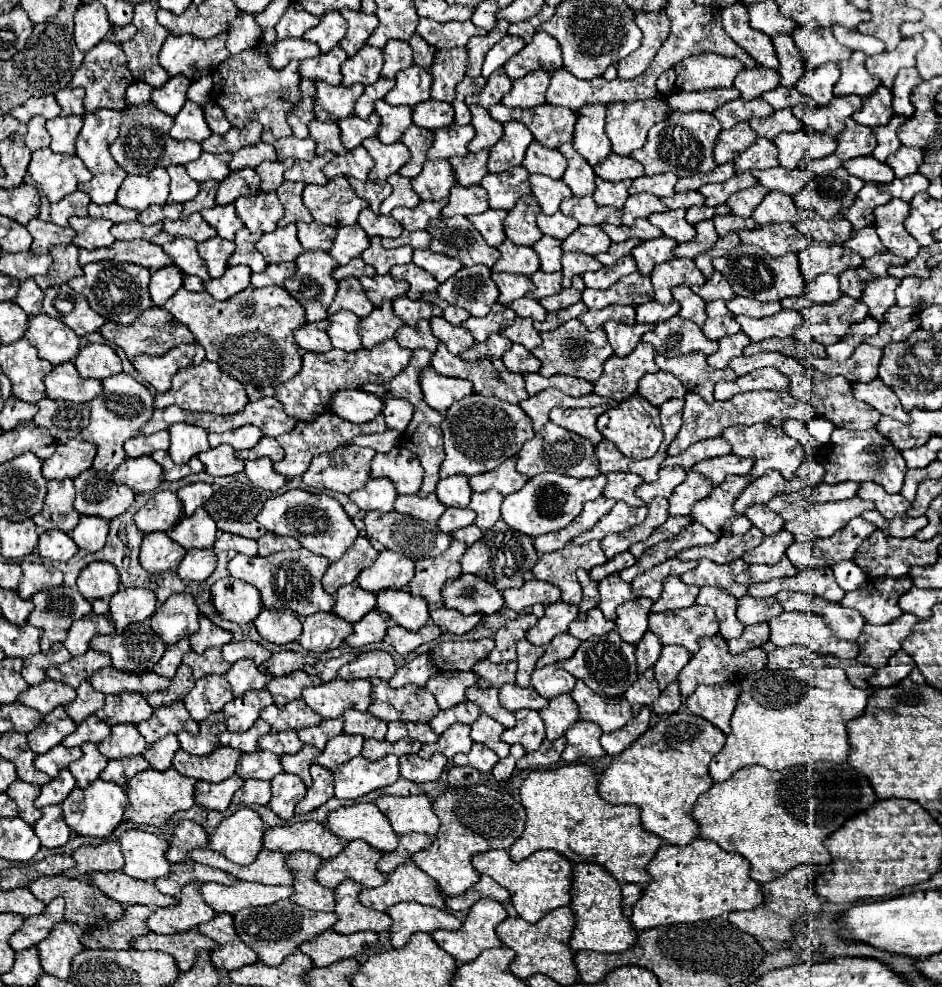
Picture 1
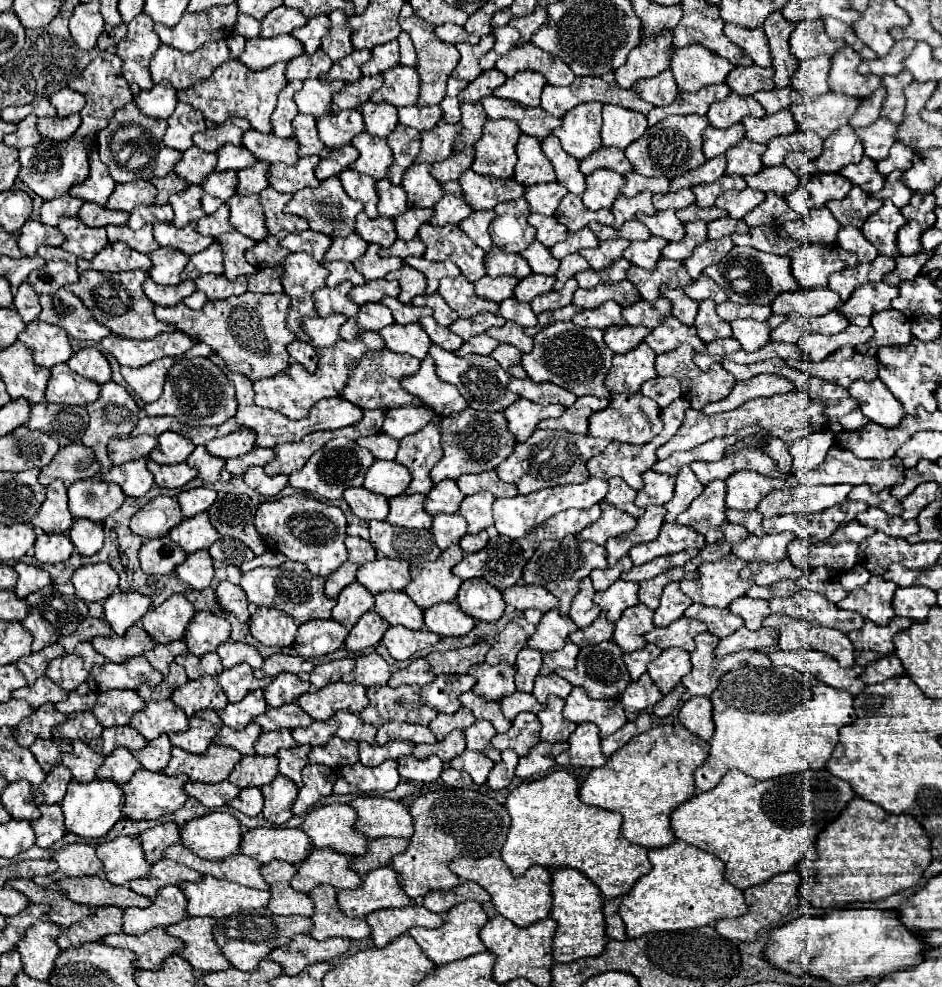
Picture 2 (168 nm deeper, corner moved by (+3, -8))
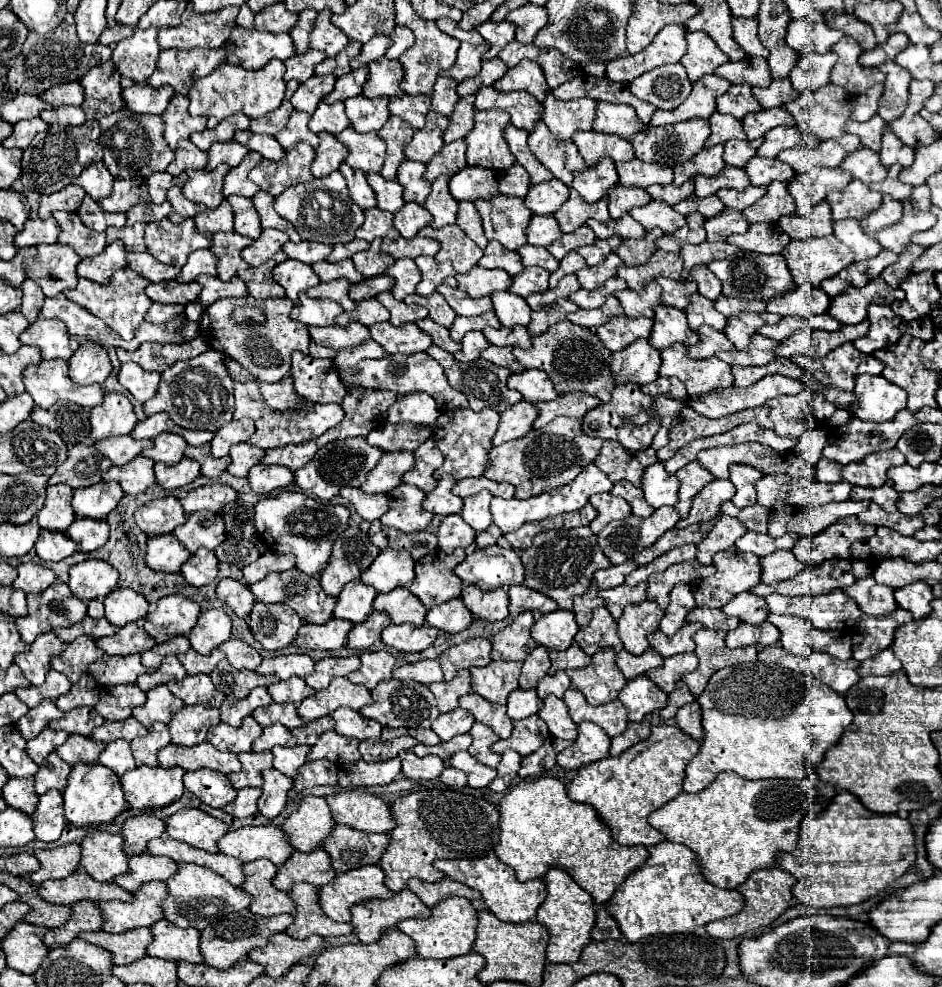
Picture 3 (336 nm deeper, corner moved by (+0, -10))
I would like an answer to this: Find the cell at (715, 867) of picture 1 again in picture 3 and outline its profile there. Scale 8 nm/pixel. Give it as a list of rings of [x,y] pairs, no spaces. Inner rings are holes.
[[[668,840],[650,848],[646,864],[632,872],[608,902],[608,910],[618,920],[628,942],[638,942],[652,934],[688,934],[712,920],[734,916],[742,908],[744,896],[740,892],[710,884],[696,862],[696,854],[688,846]]]

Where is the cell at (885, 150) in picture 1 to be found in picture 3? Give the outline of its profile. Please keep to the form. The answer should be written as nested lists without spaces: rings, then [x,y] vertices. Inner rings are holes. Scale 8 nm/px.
[[[876,114],[874,118],[870,118],[868,122],[854,122],[854,120],[848,120],[846,122],[846,132],[850,134],[856,134],[862,142],[862,146],[878,152],[880,150],[880,140],[882,140],[882,132],[884,132],[884,126],[886,122]]]

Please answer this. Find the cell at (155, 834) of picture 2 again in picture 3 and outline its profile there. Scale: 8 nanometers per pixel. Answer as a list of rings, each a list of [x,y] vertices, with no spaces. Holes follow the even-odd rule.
[[[138,814],[130,820],[124,822],[124,850],[128,856],[140,856],[146,854],[146,846],[150,840],[160,838],[166,832],[166,822],[156,818],[156,816],[148,816],[148,814]]]

